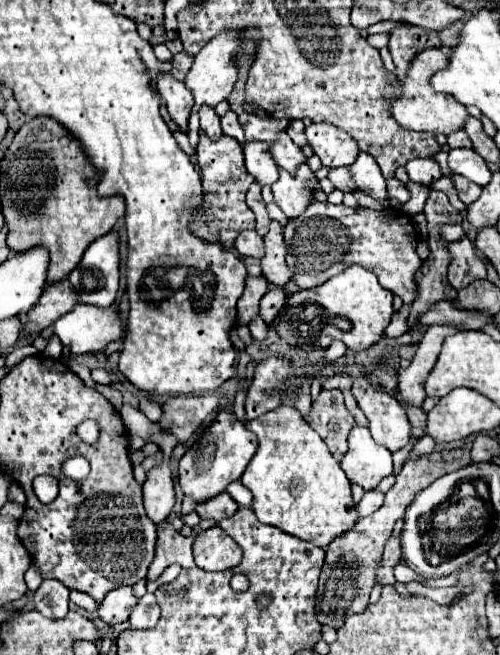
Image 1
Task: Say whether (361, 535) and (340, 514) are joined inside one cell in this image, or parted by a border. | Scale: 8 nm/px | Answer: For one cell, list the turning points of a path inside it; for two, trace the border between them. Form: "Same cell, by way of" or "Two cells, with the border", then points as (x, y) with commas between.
Two cells, with the border (325, 549), (333, 539), (340, 537), (340, 534), (345, 534), (348, 530), (355, 527), (359, 518)

